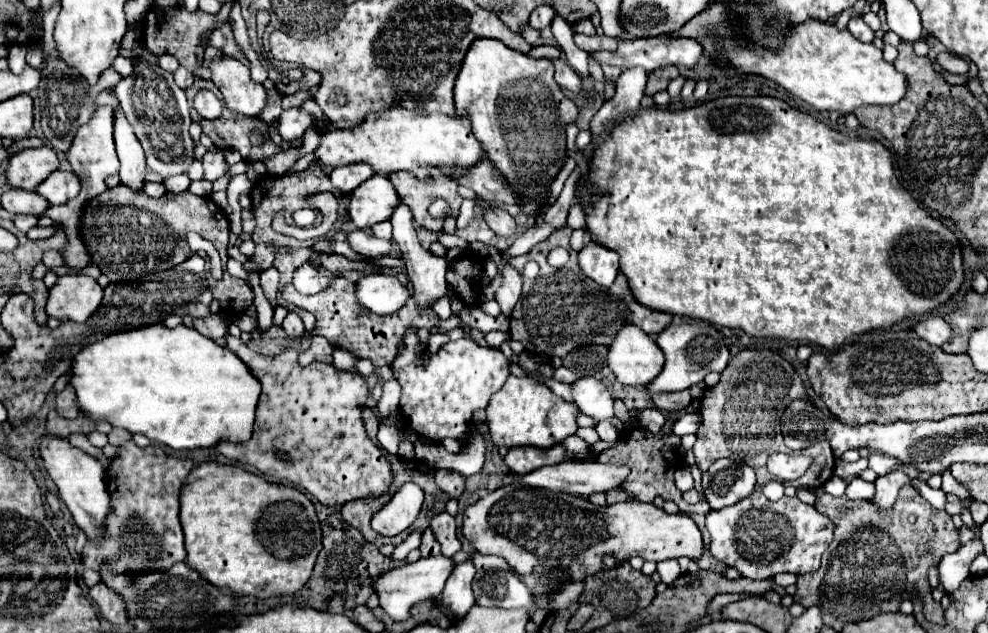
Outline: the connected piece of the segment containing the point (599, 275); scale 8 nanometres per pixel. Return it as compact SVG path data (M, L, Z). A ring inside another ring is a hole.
M589 241L579 253L581 271L601 287L611 287L619 273L619 255Z

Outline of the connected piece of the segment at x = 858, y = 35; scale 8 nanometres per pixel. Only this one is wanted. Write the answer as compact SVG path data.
M851 17L851 19L849 19L847 29L851 31L851 35L853 35L855 39L865 41L865 43L871 43L871 41L873 41L873 37L875 37L875 33L873 33L873 31L871 31L871 27L863 21L863 17Z

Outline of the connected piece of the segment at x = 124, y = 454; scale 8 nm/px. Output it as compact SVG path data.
M133 441L119 445L117 457L107 467L105 481L111 493L111 513L107 515L105 535L99 541L87 541L83 547L83 563L87 569L99 571L103 563L111 563L115 575L139 575L185 561L183 531L179 523L179 489L193 469L191 459L175 459L159 447L137 447Z

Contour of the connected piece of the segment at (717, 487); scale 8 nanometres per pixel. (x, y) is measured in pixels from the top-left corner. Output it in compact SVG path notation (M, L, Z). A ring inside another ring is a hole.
M731 459L715 461L703 473L703 493L711 509L723 509L751 495L755 489L755 471Z

